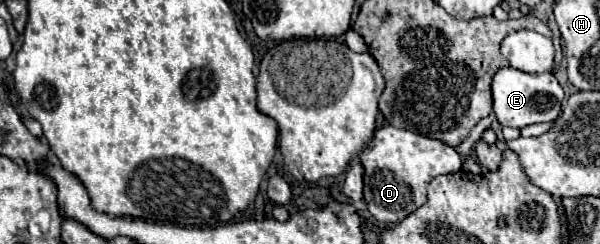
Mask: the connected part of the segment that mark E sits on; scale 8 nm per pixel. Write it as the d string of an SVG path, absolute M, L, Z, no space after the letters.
M501 68L493 76L493 112L503 126L523 128L537 122L553 122L561 112L563 88L553 74L527 74L515 68Z

